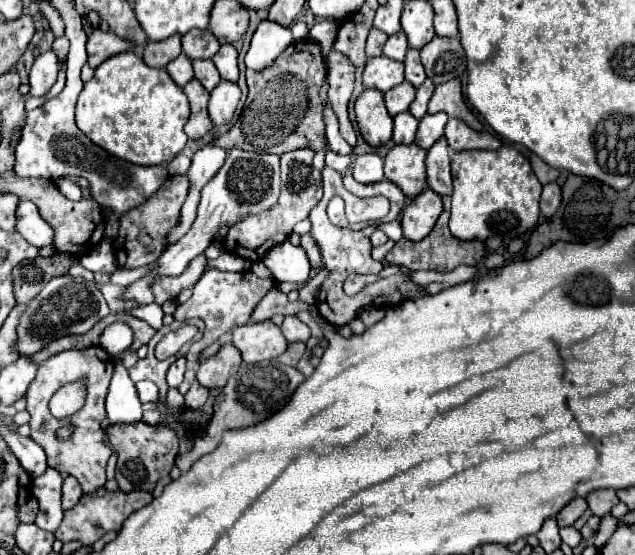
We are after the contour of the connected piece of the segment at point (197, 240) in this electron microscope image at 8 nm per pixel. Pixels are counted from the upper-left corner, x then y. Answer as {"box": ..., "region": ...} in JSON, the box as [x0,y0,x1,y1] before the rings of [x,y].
{"box":[124,150,280,304],"region":[[[230,150],[226,156],[224,166],[220,168],[220,172],[204,186],[202,190],[202,200],[198,206],[198,216],[190,228],[190,232],[176,244],[172,244],[160,258],[160,270],[154,276],[144,276],[142,280],[130,284],[126,288],[124,298],[134,298],[140,304],[152,304],[154,302],[154,294],[150,290],[150,284],[158,278],[158,276],[176,276],[182,274],[186,270],[186,266],[190,264],[192,258],[196,258],[198,254],[202,254],[210,242],[216,238],[218,230],[222,224],[236,224],[238,220],[242,220],[248,214],[258,214],[262,210],[268,210],[276,204],[280,194],[280,158],[274,154],[258,154],[258,152],[244,152],[244,150]]]}

